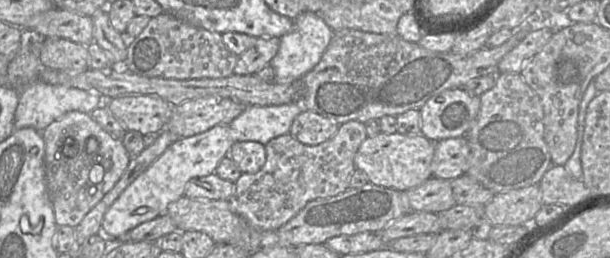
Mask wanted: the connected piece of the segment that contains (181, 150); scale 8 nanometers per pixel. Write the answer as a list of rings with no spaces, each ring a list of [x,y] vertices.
[[[216,125],[205,132],[173,141],[106,211],[101,232],[109,239],[122,238],[138,225],[166,213],[171,203],[185,196],[186,185],[191,179],[215,172],[219,162],[229,155],[234,142],[228,125]]]

